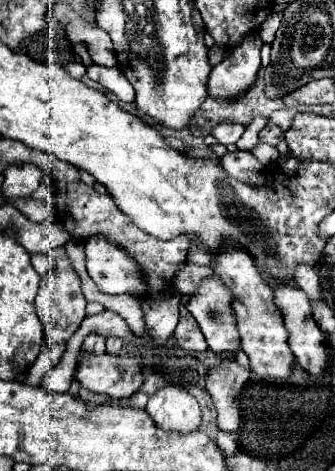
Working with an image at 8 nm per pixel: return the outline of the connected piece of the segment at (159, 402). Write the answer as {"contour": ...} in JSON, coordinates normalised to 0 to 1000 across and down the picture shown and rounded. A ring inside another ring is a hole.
{"contour":[[[501,817],[466,830],[442,847],[436,873],[460,890],[466,907],[490,915],[519,915],[531,924],[561,924],[585,915],[603,894],[591,851],[537,817]]]}

